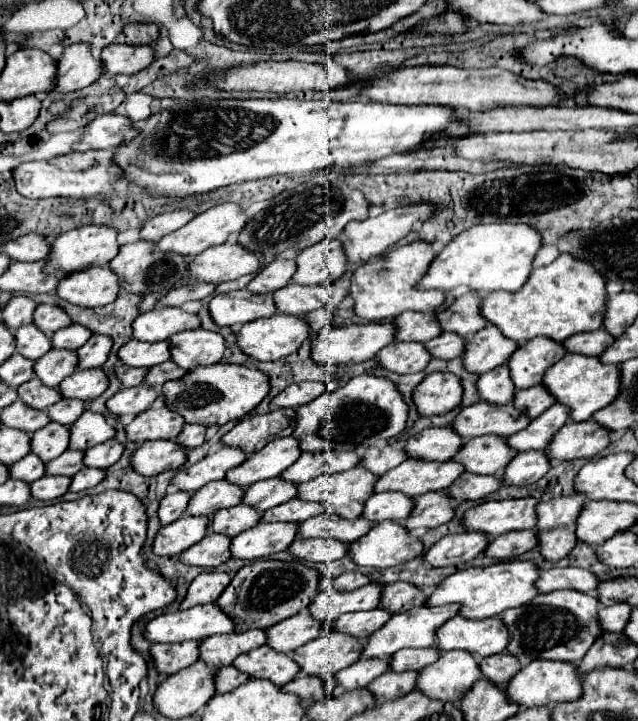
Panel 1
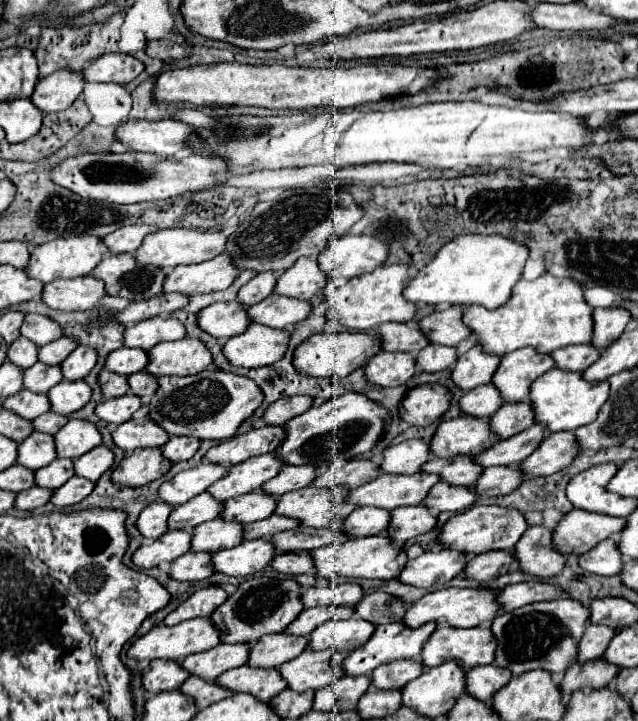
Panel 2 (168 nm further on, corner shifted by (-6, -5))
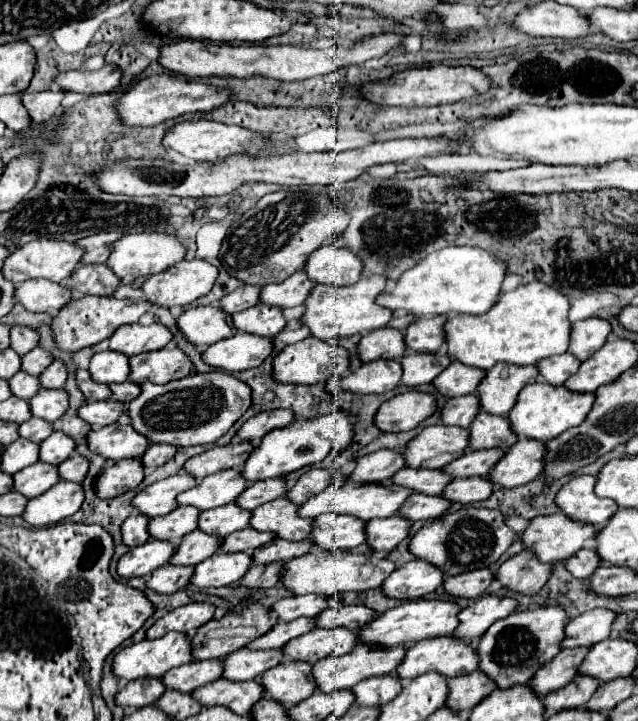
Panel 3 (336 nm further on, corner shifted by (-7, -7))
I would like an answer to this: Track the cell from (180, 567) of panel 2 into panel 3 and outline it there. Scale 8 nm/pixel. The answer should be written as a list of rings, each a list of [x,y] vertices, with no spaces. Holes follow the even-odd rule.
[[[166,564],[154,570],[154,574],[150,574],[150,578],[146,580],[146,586],[162,594],[172,594],[186,588],[190,584],[190,576],[194,576],[194,566]]]

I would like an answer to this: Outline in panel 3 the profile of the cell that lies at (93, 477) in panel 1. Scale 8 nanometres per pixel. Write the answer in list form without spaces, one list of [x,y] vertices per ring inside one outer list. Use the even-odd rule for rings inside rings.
[[[60,480],[38,498],[28,500],[22,518],[30,526],[46,526],[46,524],[62,522],[80,510],[82,496],[84,490],[80,484]]]

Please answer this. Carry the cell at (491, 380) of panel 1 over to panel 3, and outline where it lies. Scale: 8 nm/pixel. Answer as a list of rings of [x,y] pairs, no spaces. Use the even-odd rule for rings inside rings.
[[[476,394],[450,398],[446,406],[442,408],[442,424],[448,424],[448,426],[468,428],[474,416],[478,416],[478,396]]]

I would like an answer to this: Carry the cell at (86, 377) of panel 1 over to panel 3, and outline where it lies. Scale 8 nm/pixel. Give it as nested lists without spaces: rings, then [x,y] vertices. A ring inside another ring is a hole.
[[[42,388],[38,396],[30,398],[30,410],[32,410],[32,416],[36,418],[56,422],[68,410],[68,392],[64,388],[58,388],[58,390]]]

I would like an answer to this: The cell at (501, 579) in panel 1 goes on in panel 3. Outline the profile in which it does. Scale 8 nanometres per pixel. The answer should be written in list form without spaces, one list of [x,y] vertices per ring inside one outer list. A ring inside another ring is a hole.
[[[408,600],[400,606],[384,612],[382,616],[374,618],[366,628],[360,630],[360,642],[372,646],[398,646],[406,642],[418,642],[424,638],[436,636],[450,636],[454,628],[458,628],[458,612],[462,606],[454,600]]]

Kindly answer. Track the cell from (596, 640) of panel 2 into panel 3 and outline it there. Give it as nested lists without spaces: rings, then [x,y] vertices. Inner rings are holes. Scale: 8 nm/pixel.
[[[564,648],[554,660],[544,664],[536,672],[530,682],[534,692],[544,696],[552,690],[566,686],[570,680],[574,680],[574,668],[578,668],[578,660],[582,660],[582,656],[586,656],[586,648],[574,648],[574,652],[570,652],[570,648]]]

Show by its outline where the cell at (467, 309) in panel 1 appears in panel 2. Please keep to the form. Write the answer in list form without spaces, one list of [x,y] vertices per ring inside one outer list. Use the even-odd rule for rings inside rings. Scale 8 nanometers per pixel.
[[[449,306],[443,312],[433,312],[421,318],[417,326],[431,344],[457,346],[457,342],[469,338],[469,330],[461,326],[461,306]]]

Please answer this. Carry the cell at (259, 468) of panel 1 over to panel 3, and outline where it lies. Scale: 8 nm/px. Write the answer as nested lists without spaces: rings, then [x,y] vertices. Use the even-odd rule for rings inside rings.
[[[240,468],[220,470],[216,474],[206,476],[196,488],[182,492],[178,496],[178,504],[190,504],[198,510],[218,508],[228,502],[234,502],[248,486],[250,482],[242,476]]]

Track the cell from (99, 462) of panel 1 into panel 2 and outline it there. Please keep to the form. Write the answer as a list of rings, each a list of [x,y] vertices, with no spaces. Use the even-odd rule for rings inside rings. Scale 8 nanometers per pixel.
[[[95,446],[93,450],[89,450],[87,454],[79,456],[73,462],[73,470],[75,470],[75,476],[95,482],[105,470],[111,468],[111,464],[113,464],[113,452],[105,446]]]

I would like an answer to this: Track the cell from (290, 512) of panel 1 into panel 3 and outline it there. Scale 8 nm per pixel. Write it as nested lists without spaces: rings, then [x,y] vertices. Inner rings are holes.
[[[244,528],[240,532],[234,532],[224,538],[222,542],[222,552],[252,552],[254,548],[270,542],[274,532],[254,532],[254,528]]]

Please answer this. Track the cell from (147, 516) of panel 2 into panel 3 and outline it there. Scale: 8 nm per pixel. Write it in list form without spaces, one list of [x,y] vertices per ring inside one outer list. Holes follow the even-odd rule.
[[[130,516],[124,524],[122,524],[122,536],[124,536],[124,544],[134,548],[140,544],[146,544],[150,540],[150,532],[146,532],[146,524],[150,520],[146,520],[146,516]]]

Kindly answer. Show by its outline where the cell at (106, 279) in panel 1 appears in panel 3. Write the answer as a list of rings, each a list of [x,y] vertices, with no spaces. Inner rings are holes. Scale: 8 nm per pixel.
[[[42,278],[26,280],[16,288],[16,302],[24,304],[30,312],[58,312],[72,298],[72,292],[64,284],[54,284]]]

